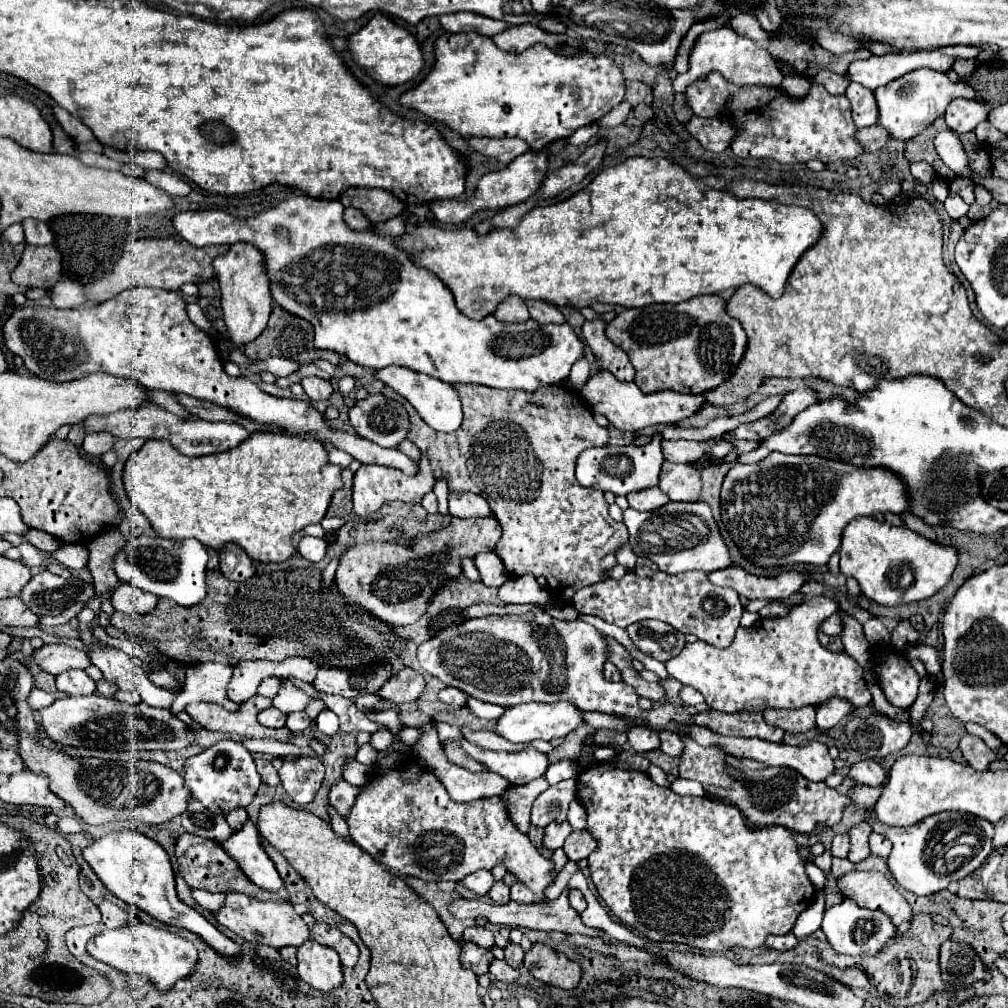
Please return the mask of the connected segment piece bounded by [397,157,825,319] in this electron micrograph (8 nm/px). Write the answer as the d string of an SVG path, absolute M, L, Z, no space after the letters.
M631 157L625 163L619 163L615 167L603 169L585 189L577 191L569 199L547 205L547 207L535 207L529 211L519 227L515 229L497 229L491 231L485 237L475 235L473 229L457 229L457 231L443 231L439 227L433 227L427 223L427 205L417 205L411 207L411 211L419 217L419 227L411 233L405 235L403 239L397 239L397 243L411 255L411 261L417 263L419 267L425 267L433 271L453 293L455 303L461 313L465 313L469 319L483 319L485 315L491 315L495 305L501 303L509 293L519 295L521 299L541 299L549 301L559 307L589 307L591 303L611 303L611 305L621 305L621 307L645 307L651 303L681 303L697 295L711 295L711 293L721 293L725 289L737 289L741 285L755 285L761 291L765 291L771 299L779 299L789 273L793 271L795 263L801 259L805 251L811 249L819 241L819 235L825 231L823 223L805 207L791 207L791 205L781 205L775 201L763 201L763 199L741 199L733 193L711 189L705 183L701 183L697 177L693 177L687 169L683 169L677 163L671 163L669 159L647 159L647 157Z

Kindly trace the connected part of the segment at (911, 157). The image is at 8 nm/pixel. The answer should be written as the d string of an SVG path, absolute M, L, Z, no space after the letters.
M935 119L919 137L913 137L911 141L905 143L905 157L911 163L913 161L927 161L937 171L939 177L951 179L953 173L947 167L943 167L943 163L941 163L941 159L939 159L939 155L935 153L935 147L933 147L933 139L941 129L945 129L945 121Z

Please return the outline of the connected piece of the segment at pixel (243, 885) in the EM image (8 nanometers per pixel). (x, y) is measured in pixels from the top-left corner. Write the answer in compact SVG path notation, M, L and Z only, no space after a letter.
M193 833L181 835L177 839L177 845L175 845L175 857L177 857L179 871L181 871L183 879L193 889L205 889L205 891L229 891L229 889L233 889L233 891L241 891L249 897L259 897L259 899L267 899L267 901L269 899L271 901L287 901L289 899L289 895L283 887L281 887L281 891L265 891L265 889L257 887L255 883L251 883L219 843L213 843L209 839L201 839L199 835L193 835Z

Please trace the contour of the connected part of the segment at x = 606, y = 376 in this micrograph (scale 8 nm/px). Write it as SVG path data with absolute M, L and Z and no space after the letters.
M599 371L595 377L591 377L581 389L581 397L589 403L593 413L605 415L611 425L621 431L639 431L651 425L677 425L697 415L699 409L705 405L705 395L685 395L675 391L657 391L643 395L635 383L619 381L609 371Z

